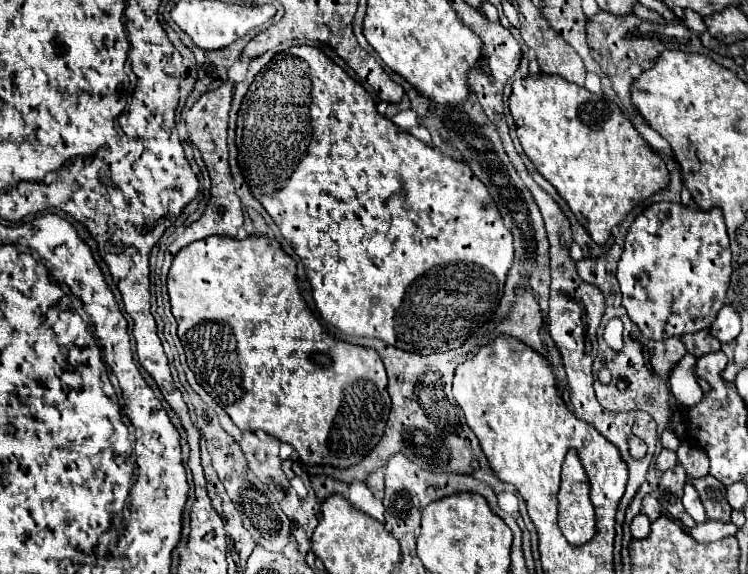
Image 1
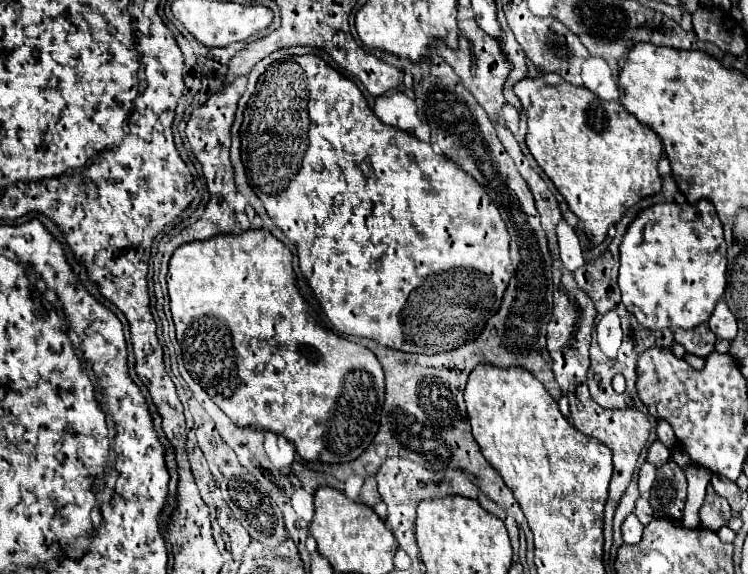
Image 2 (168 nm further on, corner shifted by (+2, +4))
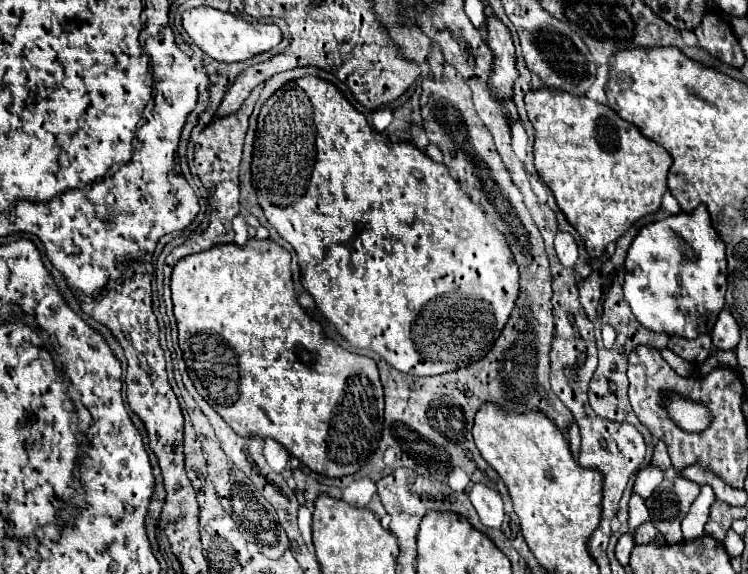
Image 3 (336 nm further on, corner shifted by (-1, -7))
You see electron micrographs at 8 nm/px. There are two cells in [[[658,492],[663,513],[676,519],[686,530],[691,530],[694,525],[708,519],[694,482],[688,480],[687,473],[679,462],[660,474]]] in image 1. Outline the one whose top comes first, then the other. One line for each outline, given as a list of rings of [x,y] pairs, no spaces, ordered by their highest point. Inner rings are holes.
[[[679,462],[665,473],[660,474],[658,501],[665,515],[676,519],[678,524],[682,524],[686,530],[691,530],[696,523],[692,521],[692,517],[688,516],[682,503],[687,480],[687,473]]]
[[[687,480],[682,503],[688,516],[692,517],[692,521],[695,521],[696,524],[703,523],[708,519],[699,492],[692,480]]]

